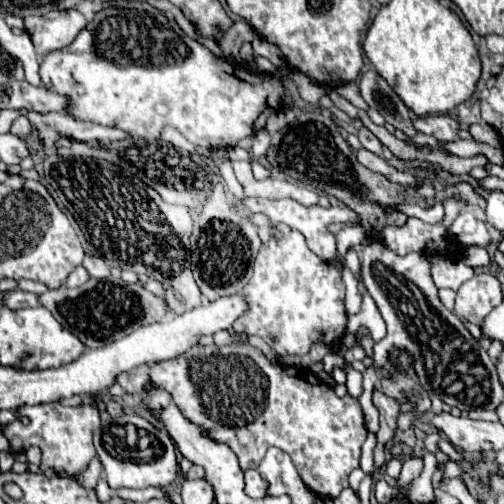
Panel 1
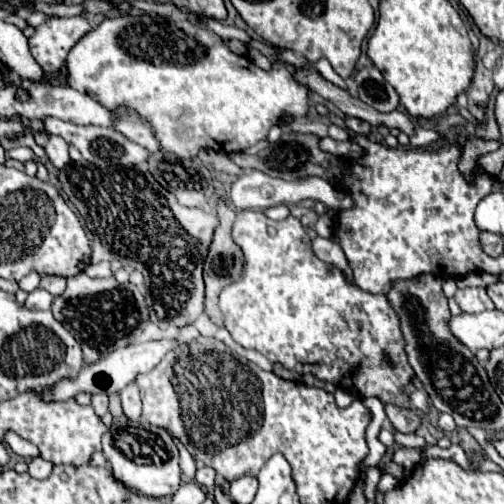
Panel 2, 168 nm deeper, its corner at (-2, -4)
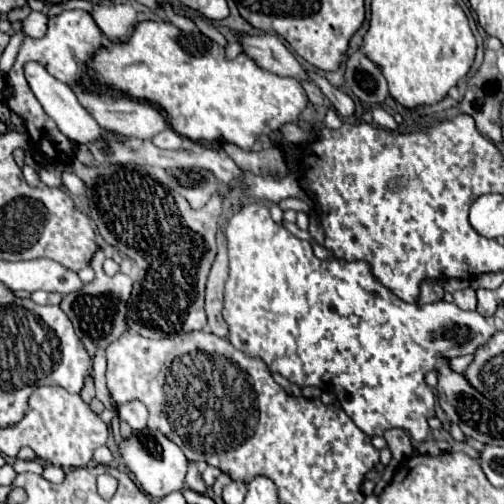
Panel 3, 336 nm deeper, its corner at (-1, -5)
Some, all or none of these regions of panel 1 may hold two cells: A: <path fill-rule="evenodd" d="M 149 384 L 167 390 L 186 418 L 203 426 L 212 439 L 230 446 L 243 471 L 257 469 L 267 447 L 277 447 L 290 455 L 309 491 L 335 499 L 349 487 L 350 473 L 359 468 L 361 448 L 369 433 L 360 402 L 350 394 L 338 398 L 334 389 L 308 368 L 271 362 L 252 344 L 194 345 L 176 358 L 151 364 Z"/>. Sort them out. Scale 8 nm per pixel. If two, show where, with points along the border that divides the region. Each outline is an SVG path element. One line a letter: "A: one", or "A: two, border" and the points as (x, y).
A: one

